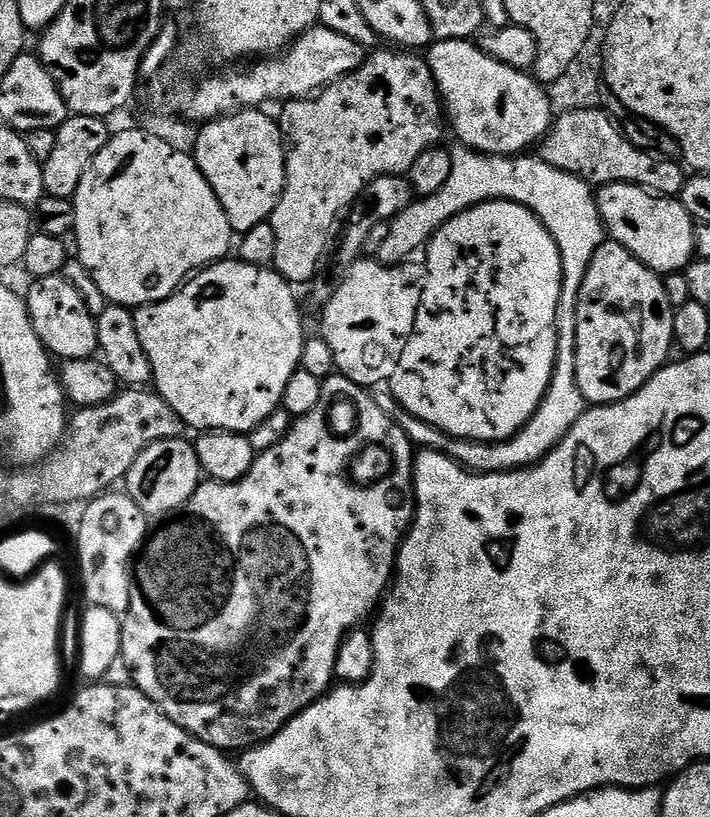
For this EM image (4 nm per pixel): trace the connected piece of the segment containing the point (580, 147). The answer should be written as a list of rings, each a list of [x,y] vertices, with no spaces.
[[[593,106],[586,110],[560,112],[552,121],[552,129],[538,145],[539,159],[593,186],[636,184],[658,196],[679,197],[684,189],[685,169],[675,160],[666,160],[649,152],[647,147],[633,142],[629,137],[628,141],[616,129],[615,122],[606,113],[599,112],[598,108]]]

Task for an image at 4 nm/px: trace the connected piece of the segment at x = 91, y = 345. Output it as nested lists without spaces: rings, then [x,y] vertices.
[[[62,274],[37,276],[31,283],[26,291],[28,313],[34,334],[38,334],[45,350],[60,362],[78,358],[93,359],[98,352],[98,326],[96,317],[86,310],[82,294],[78,294],[78,290],[74,290],[74,286],[70,286]]]

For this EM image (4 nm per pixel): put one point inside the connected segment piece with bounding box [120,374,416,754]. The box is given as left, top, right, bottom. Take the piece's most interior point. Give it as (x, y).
(240, 599)

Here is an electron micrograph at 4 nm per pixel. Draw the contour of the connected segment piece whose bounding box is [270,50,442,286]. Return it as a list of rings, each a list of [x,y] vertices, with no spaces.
[[[408,50],[380,51],[373,51],[357,72],[335,80],[311,98],[287,101],[283,105],[284,113],[278,116],[286,149],[284,193],[278,206],[274,206],[270,223],[274,238],[278,238],[274,250],[275,271],[293,286],[307,285],[317,279],[316,271],[328,248],[328,235],[336,219],[359,201],[365,184],[379,176],[404,176],[414,166],[418,154],[441,143],[442,101],[427,59]]]

